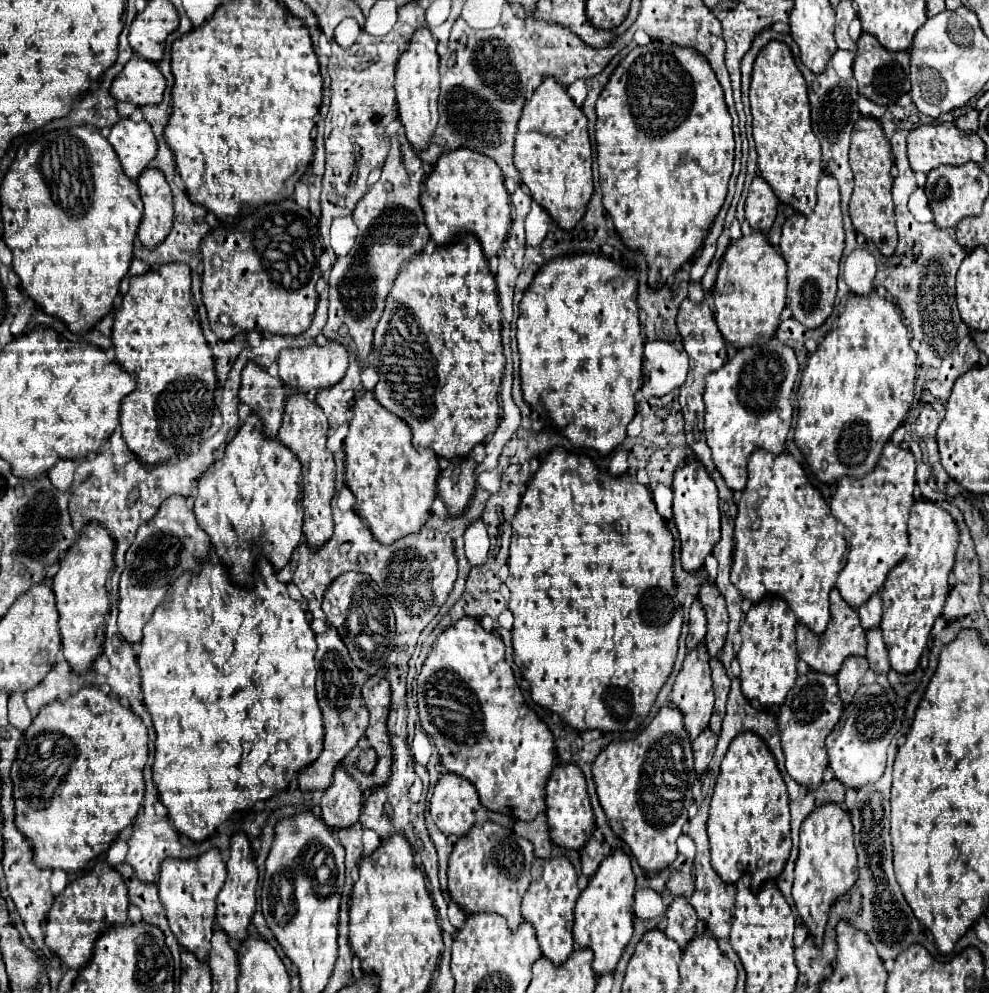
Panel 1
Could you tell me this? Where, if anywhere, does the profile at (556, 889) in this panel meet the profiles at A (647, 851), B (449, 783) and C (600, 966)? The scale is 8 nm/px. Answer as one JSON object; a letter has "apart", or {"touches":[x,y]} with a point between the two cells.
{"A":"apart","B":"apart","C":{"touches":[573,919]}}

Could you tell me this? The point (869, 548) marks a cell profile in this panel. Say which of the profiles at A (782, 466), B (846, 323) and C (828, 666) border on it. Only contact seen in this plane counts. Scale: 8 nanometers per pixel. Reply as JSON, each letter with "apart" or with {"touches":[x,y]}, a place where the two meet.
{"A":{"touches":[848,539]},"B":{"touches":[869,471]},"C":{"touches":[844,599]}}

